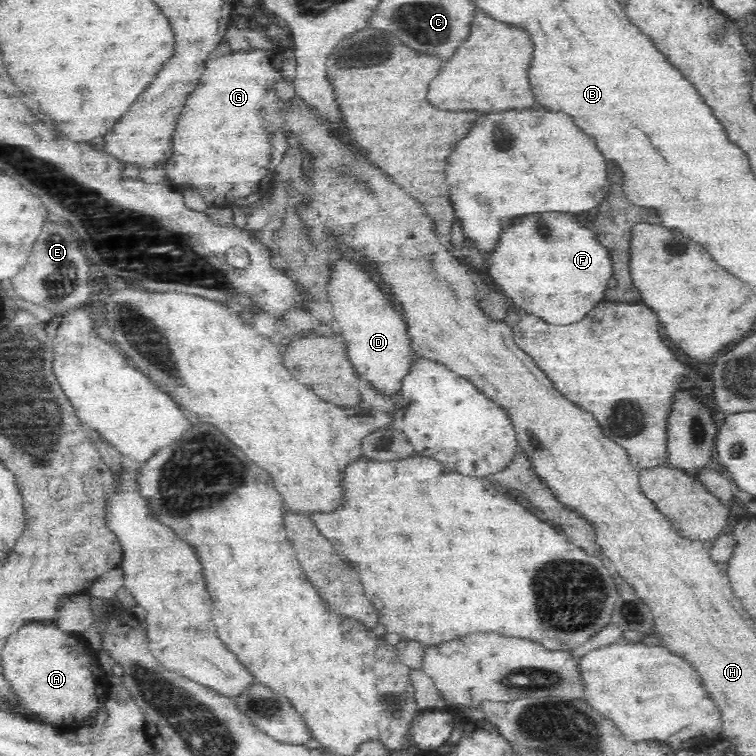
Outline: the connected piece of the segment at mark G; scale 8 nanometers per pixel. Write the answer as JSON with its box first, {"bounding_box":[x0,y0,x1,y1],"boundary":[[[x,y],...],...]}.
{"bounding_box":[166,48,282,208],"boundary":[[[252,48],[250,52],[240,50],[228,55],[210,58],[206,62],[206,76],[202,76],[200,86],[188,96],[186,108],[180,116],[180,124],[174,132],[174,156],[170,158],[170,164],[166,166],[168,180],[172,180],[180,190],[184,190],[184,184],[191,186],[204,198],[206,207],[226,208],[232,207],[240,198],[258,192],[253,187],[258,187],[270,172],[270,144],[264,130],[264,124],[260,120],[260,100],[272,82],[282,76],[282,49],[274,48],[272,52]]]}

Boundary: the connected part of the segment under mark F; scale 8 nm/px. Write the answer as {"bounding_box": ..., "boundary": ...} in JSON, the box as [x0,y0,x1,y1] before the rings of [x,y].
{"bounding_box":[485,212,611,326],"boundary":[[[544,212],[544,214],[528,214],[516,218],[510,226],[506,226],[500,232],[498,244],[490,252],[485,272],[490,274],[490,278],[504,296],[514,300],[514,306],[522,308],[527,314],[538,316],[548,324],[560,326],[582,320],[586,312],[590,312],[590,308],[594,308],[594,304],[602,300],[606,290],[606,280],[610,280],[610,266],[611,260],[606,248],[602,248],[588,226],[583,222],[576,222],[572,214]]]}

